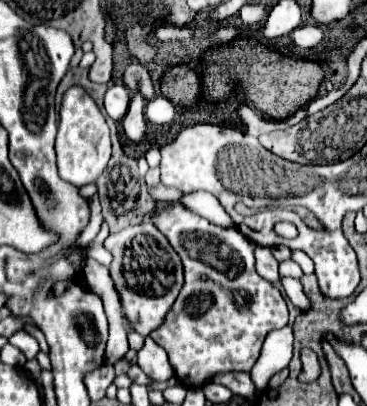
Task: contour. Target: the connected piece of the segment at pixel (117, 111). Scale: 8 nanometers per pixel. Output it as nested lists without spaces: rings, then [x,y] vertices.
[[[112,85],[104,95],[104,109],[114,121],[118,121],[124,117],[128,109],[128,101],[130,101],[128,89],[124,85]]]

